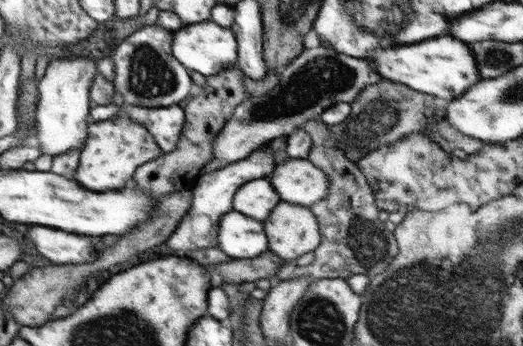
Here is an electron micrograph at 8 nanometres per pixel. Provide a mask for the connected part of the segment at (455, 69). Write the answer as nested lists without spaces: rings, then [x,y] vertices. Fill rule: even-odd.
[[[447,34],[435,40],[377,49],[367,57],[367,61],[373,64],[375,72],[381,72],[383,79],[403,83],[413,90],[431,94],[448,102],[465,94],[469,87],[481,81],[479,64],[475,64],[471,54],[473,50],[469,50],[467,46],[470,45],[461,40],[455,40]]]

